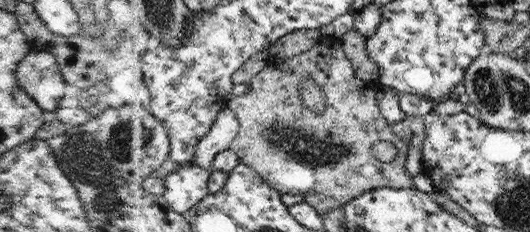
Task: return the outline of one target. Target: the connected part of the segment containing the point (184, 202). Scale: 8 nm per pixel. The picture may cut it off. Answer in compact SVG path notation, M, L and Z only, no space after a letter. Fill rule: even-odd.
M192 162L180 168L167 177L167 193L165 197L172 210L180 214L188 214L198 204L211 195L211 176L213 170L204 168Z

